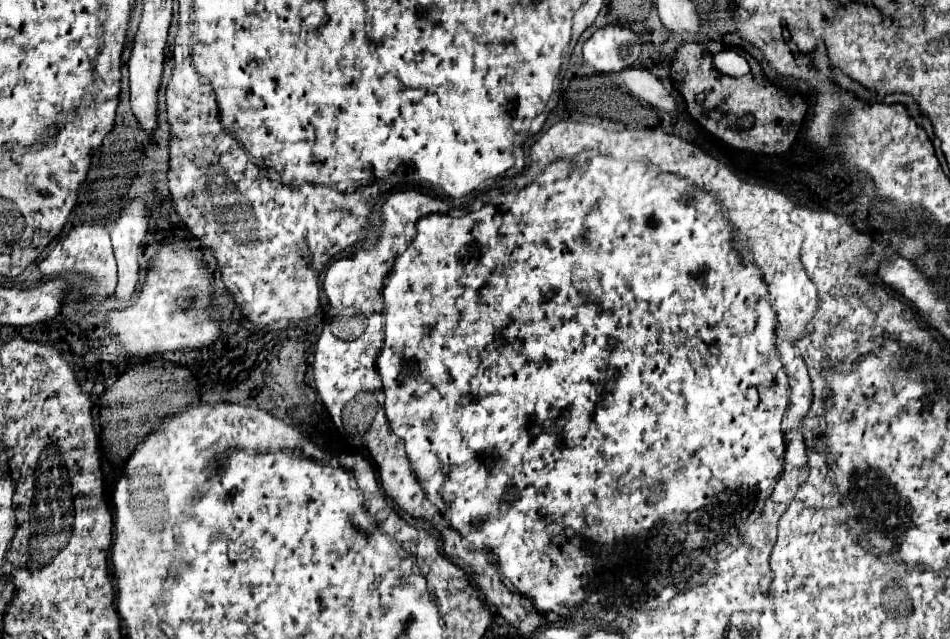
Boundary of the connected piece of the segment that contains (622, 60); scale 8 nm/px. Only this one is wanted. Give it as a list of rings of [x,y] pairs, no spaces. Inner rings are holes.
[[[613,24],[597,30],[583,44],[583,60],[601,74],[621,72],[637,62],[641,54],[641,40],[625,26]]]

